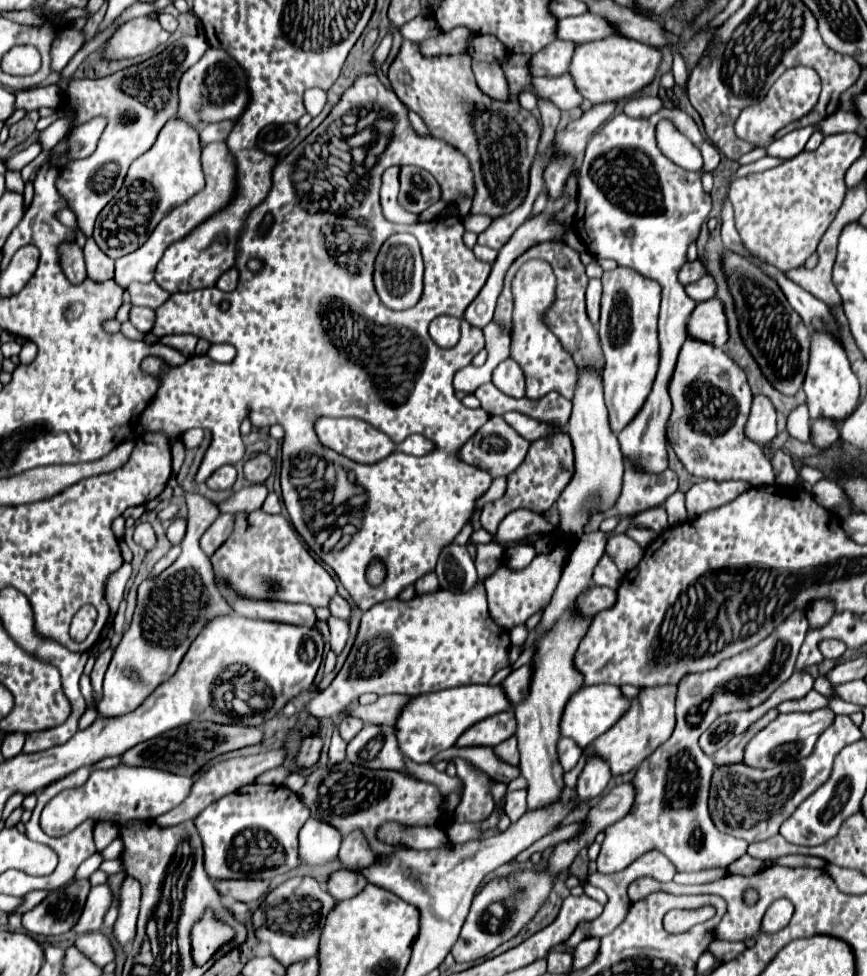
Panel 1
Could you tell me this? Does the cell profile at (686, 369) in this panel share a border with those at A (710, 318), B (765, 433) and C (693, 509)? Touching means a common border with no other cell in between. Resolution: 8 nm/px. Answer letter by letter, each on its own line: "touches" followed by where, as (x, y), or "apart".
A: touches (706, 342)
B: touches (744, 426)
C: touches (727, 480)

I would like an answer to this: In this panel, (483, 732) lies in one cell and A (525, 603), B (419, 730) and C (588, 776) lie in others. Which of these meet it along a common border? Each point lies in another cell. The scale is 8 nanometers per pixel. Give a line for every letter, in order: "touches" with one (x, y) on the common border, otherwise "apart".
A: apart
B: touches (479, 721)
C: apart

